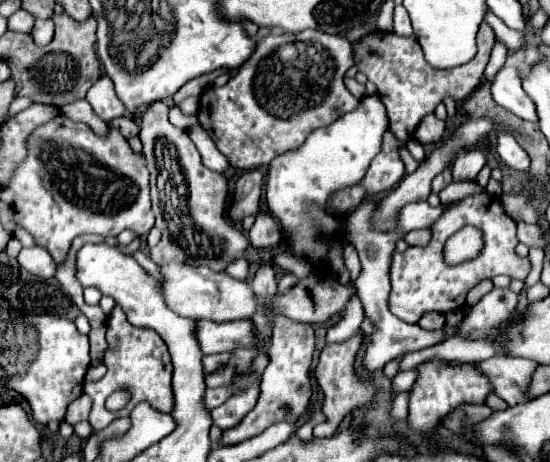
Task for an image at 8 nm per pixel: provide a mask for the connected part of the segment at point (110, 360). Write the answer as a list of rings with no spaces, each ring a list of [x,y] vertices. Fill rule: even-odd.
[[[116,305],[112,309],[112,313],[108,315],[108,351],[104,355],[104,363],[108,367],[106,375],[100,381],[94,383],[84,383],[84,393],[92,399],[92,413],[90,413],[90,425],[94,431],[102,431],[104,427],[108,427],[116,417],[128,417],[130,411],[146,401],[150,403],[154,409],[162,411],[162,413],[170,413],[172,409],[172,363],[170,363],[170,355],[168,349],[164,347],[164,341],[160,339],[160,335],[156,335],[156,331],[148,329],[148,327],[134,327],[132,323],[126,321],[124,311],[120,309],[120,305]],[[126,387],[132,393],[130,403],[118,411],[118,413],[110,413],[104,407],[106,397],[116,391]]]

